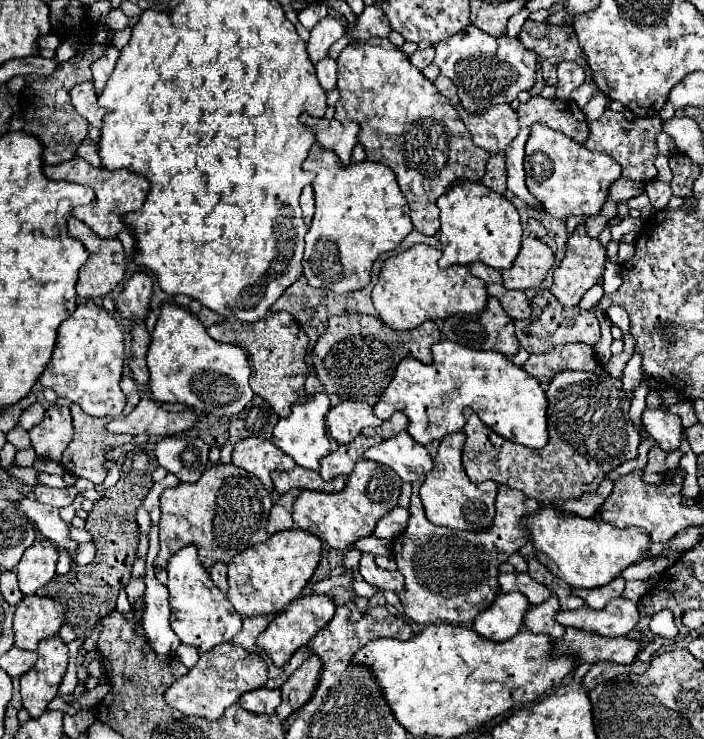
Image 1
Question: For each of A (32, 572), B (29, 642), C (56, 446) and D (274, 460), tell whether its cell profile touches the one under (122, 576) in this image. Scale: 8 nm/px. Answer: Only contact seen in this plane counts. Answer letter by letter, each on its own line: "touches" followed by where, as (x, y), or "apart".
A: touches (46, 584)
B: touches (55, 599)
C: apart
D: apart

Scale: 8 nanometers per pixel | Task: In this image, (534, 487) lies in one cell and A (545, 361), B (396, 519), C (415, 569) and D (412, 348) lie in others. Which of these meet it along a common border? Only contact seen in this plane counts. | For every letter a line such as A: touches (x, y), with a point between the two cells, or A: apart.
A: touches (574, 369)
B: apart
C: touches (520, 490)
D: apart

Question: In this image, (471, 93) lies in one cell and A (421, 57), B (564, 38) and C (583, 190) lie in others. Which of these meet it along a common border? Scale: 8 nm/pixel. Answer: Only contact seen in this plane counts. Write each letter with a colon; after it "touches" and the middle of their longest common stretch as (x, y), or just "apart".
A: touches (434, 53)
B: touches (528, 48)
C: apart

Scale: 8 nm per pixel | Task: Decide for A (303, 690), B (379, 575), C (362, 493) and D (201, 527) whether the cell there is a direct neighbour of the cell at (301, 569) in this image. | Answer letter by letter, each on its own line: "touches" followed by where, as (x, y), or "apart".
A: apart
B: apart
C: touches (309, 532)
D: touches (247, 548)

